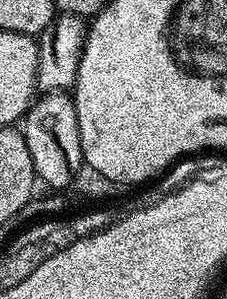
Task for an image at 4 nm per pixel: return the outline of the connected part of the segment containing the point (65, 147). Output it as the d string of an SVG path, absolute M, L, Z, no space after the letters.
M68 92L40 94L22 119L22 133L37 179L52 190L66 189L72 182L71 158L81 157L75 97Z

